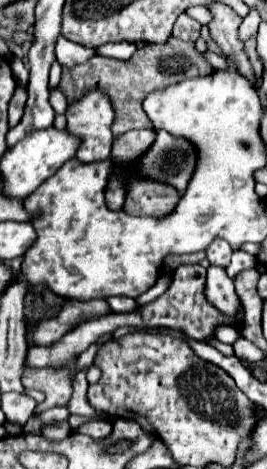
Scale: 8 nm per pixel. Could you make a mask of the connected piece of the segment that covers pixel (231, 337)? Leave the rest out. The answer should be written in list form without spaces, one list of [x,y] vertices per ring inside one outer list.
[[[216,326],[216,334],[214,334],[220,342],[226,342],[226,344],[234,344],[234,340],[238,340],[238,334],[232,326]]]

